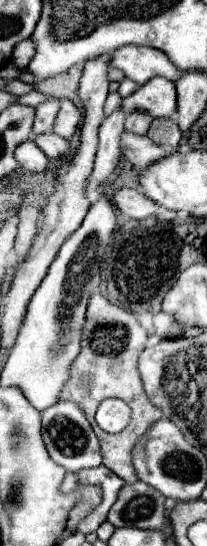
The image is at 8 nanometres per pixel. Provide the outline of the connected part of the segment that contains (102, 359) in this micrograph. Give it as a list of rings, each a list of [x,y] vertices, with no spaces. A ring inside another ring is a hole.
[[[94,294],[88,300],[86,324],[82,328],[82,344],[80,344],[82,350],[80,350],[78,358],[70,364],[70,378],[66,380],[62,394],[60,394],[60,400],[74,402],[84,410],[88,422],[92,424],[92,428],[100,440],[104,466],[110,468],[114,474],[118,474],[126,482],[138,480],[136,472],[132,468],[132,462],[130,462],[132,446],[148,430],[148,426],[152,426],[152,422],[162,418],[162,410],[156,408],[150,402],[148,394],[144,392],[140,372],[138,372],[138,356],[146,346],[146,338],[148,338],[146,330],[140,326],[140,322],[136,320],[136,316],[132,312],[108,302],[100,294]],[[106,398],[120,398],[132,408],[130,424],[118,434],[108,434],[108,432],[100,430],[94,420],[94,412],[96,412],[98,404]]]

